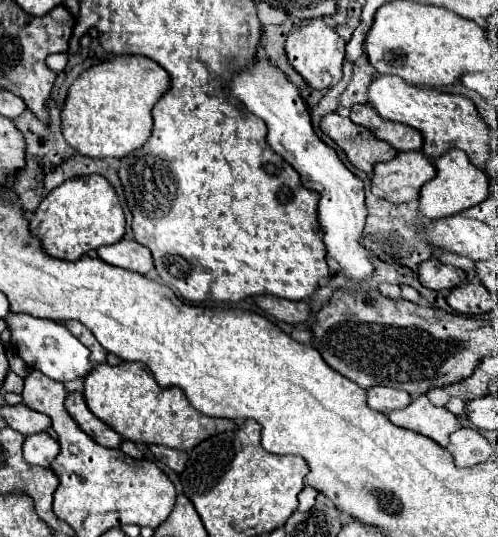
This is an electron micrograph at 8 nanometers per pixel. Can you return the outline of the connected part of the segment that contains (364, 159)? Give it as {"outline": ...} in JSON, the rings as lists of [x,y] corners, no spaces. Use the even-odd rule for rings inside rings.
{"outline":[[[336,112],[326,114],[320,128],[346,152],[352,166],[366,174],[372,174],[378,162],[388,162],[398,154],[390,144],[378,140],[368,128],[356,126],[350,118],[342,118]]]}

